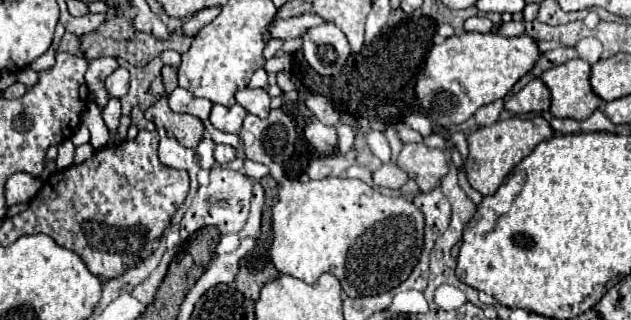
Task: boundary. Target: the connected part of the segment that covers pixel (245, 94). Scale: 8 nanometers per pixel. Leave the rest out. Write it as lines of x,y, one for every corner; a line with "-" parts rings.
244,88
236,94
236,102
246,108
246,112
258,116
258,118
266,118
270,112
270,96
266,90
252,90
252,88

